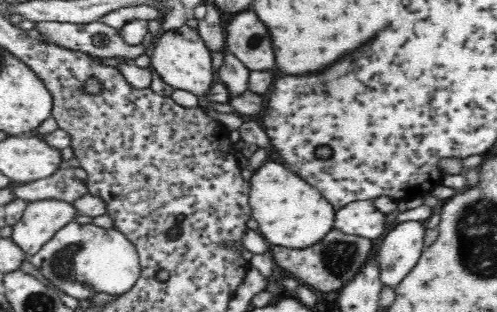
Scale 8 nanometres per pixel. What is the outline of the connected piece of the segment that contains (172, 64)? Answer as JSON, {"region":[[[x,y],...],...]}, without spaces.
{"region":[[[184,23],[177,29],[168,29],[160,34],[156,40],[154,47],[149,51],[151,57],[150,69],[153,71],[155,78],[162,82],[166,82],[174,91],[186,91],[195,101],[199,103],[202,109],[209,108],[218,112],[218,114],[226,114],[233,112],[233,108],[229,104],[224,104],[208,97],[208,92],[212,88],[216,79],[216,74],[212,69],[212,53],[206,46],[204,39],[200,37],[198,28]]]}

